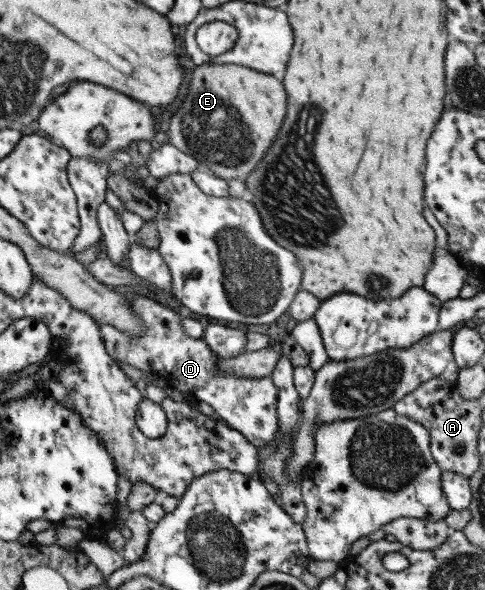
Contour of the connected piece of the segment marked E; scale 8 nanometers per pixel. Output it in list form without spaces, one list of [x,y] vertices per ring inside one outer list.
[[[203,64],[189,73],[187,94],[179,109],[169,118],[167,137],[169,144],[198,161],[201,167],[211,170],[217,177],[230,180],[244,179],[253,171],[257,161],[273,143],[281,119],[285,117],[285,91],[281,81],[234,64]]]

